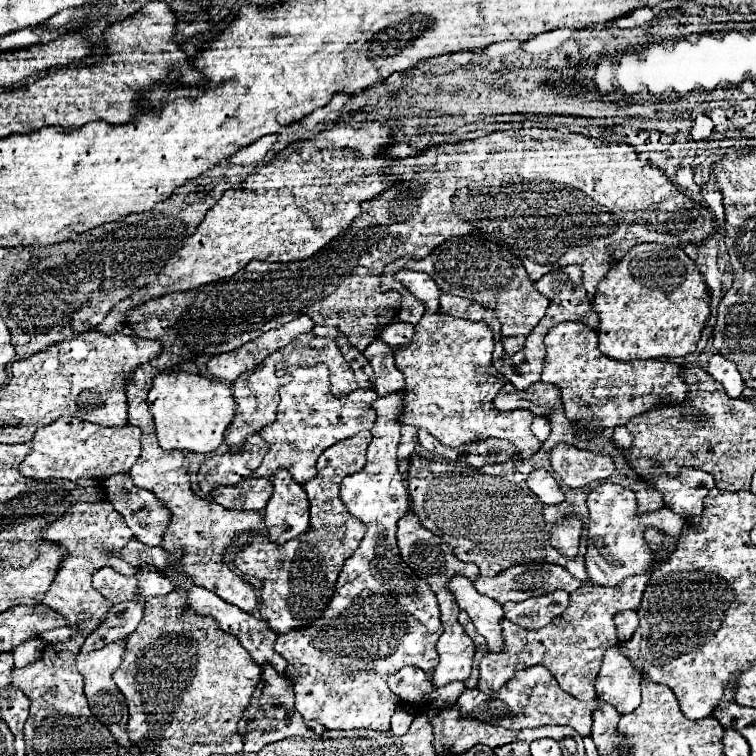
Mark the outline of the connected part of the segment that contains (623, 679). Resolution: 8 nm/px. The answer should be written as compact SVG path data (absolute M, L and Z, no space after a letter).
M617 646L605 652L595 692L597 698L605 698L613 704L619 714L629 714L641 704L641 676Z

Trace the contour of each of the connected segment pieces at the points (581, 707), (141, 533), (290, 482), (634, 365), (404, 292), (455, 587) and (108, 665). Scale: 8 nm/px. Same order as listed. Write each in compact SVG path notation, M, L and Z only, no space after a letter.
M531 666L513 674L513 678L497 692L483 694L481 690L465 690L459 698L455 708L465 716L481 718L483 722L491 722L503 726L507 730L521 730L521 728L537 728L547 724L567 724L573 726L581 736L589 736L593 724L593 706L595 702L581 702L567 692L563 692L557 680L545 666Z
M129 474L111 476L104 481L107 500L123 516L125 524L133 530L133 536L147 544L159 546L161 534L169 524L169 512L155 502L147 490L137 490Z
M287 470L273 474L273 496L265 506L265 528L271 542L287 542L309 530L309 500Z
M563 322L553 326L545 336L547 356L543 360L541 382L551 382L561 390L561 402L565 416L587 430L613 430L625 426L629 418L635 418L657 406L681 404L687 396L687 384L681 378L681 366L663 360L635 360L635 362L615 362L597 350L597 334L581 322Z
M453 238L451 242L437 246L433 254L425 256L423 260L393 260L384 268L386 272L381 278L381 291L396 290L401 294L399 320L413 325L423 317L425 307L420 300L409 294L409 290L395 280L394 272L397 268L427 272L437 282L443 294L449 292L455 296L463 296L483 304L485 308L491 308L501 322L501 342L507 354L515 354L521 350L527 336L541 322L549 306L549 300L535 288L531 278L525 274L525 268L521 266L519 258L515 258L509 250L491 248L491 246L469 246L465 238Z
M455 574L449 582L449 592L455 596L455 602L461 610L469 614L477 632L487 638L489 650L501 650L501 618L503 606L483 594L479 594L473 582L461 574Z
M113 642L107 644L101 650L95 652L87 652L87 654L77 654L77 668L81 672L81 676L85 678L85 696L89 700L89 708L91 712L105 724L109 726L109 730L113 732L113 736L117 738L117 742L125 748L129 748L129 738L127 738L127 706L125 706L125 698L123 694L117 690L111 674L113 670L121 664L121 650L125 648L123 642Z

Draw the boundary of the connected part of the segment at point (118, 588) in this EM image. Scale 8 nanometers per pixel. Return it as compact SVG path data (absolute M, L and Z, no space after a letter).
M101 568L93 574L93 588L113 602L131 600L139 592L135 576L121 576L111 568Z

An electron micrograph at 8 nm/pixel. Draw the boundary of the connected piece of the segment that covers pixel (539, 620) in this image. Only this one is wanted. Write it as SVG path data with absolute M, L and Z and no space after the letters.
M555 590L543 596L535 596L523 602L507 602L505 604L505 618L519 624L527 630L537 630L547 626L551 618L559 616L569 604L569 594L563 590Z

